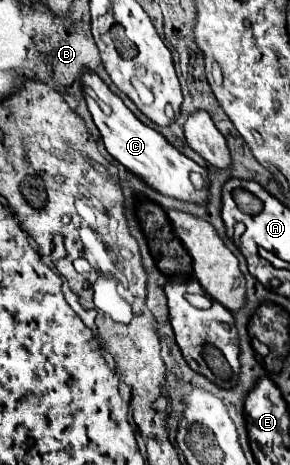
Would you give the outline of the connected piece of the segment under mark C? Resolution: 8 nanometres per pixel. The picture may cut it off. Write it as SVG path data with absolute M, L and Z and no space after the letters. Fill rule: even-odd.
M85 70L81 74L81 80L87 88L83 88L85 100L87 100L87 108L95 120L95 126L99 128L101 136L103 136L103 144L107 148L107 152L121 162L127 170L131 170L133 174L137 174L139 178L143 178L149 186L153 186L155 190L159 190L165 196L173 196L179 200L191 200L191 202L203 202L205 192L197 190L193 186L193 182L189 180L191 172L199 172L199 174L207 174L207 170L203 170L199 164L195 164L193 160L189 160L185 154L181 154L179 150L175 150L163 134L159 134L157 130L153 130L151 126L143 124L127 106L125 102L113 94L109 90L109 86L97 78L95 72Z

